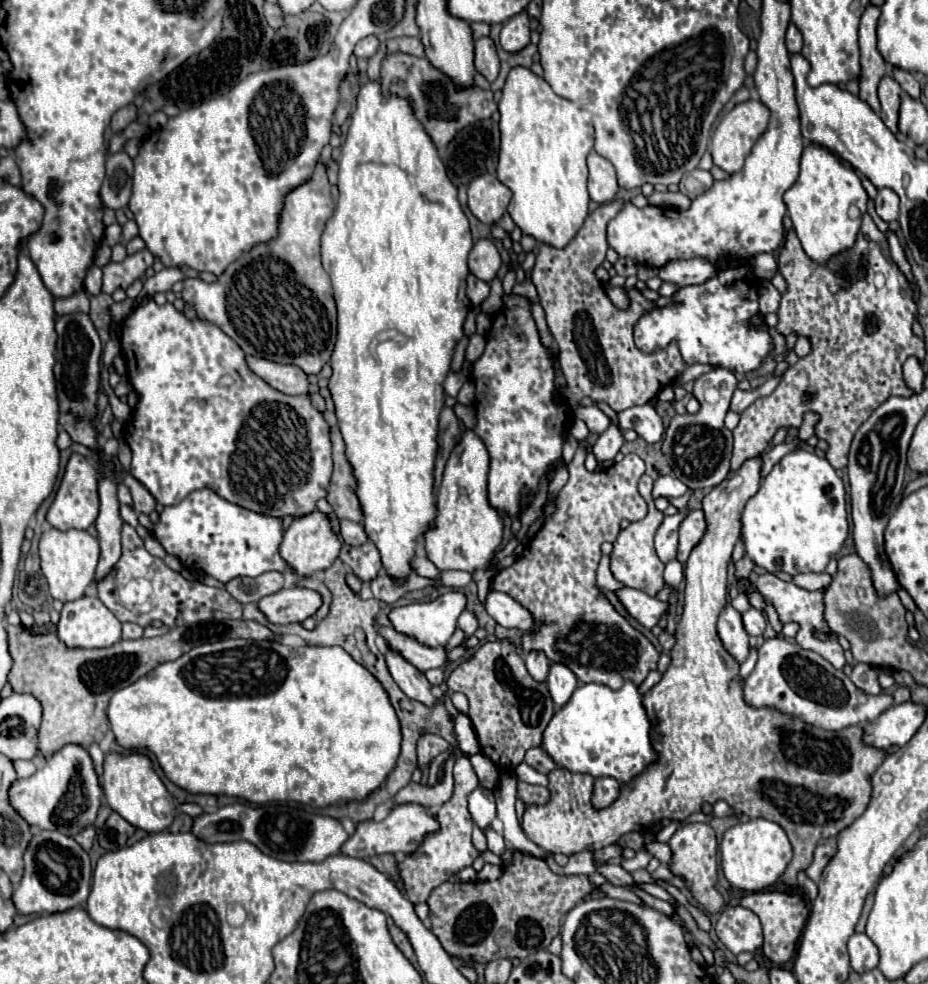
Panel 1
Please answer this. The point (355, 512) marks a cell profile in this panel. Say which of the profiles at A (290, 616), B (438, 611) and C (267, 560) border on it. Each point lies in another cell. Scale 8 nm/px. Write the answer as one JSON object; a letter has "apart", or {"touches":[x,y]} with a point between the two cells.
{"A":"apart","B":"apart","C":"apart"}

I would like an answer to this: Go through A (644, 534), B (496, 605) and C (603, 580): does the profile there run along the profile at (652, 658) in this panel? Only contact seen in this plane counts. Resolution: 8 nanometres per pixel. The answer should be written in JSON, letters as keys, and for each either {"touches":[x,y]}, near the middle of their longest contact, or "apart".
{"A":{"touches":[643,498]},"B":{"touches":[518,603]},"C":{"touches":[595,573]}}

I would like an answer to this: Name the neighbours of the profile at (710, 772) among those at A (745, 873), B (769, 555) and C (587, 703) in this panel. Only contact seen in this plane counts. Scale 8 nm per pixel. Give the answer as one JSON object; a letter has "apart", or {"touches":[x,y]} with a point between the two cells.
{"A":{"touches":[786,835]},"B":{"touches":[744,508]},"C":{"touches":[650,741]}}

